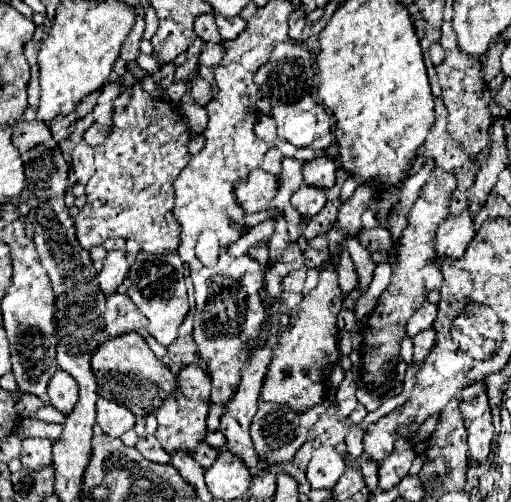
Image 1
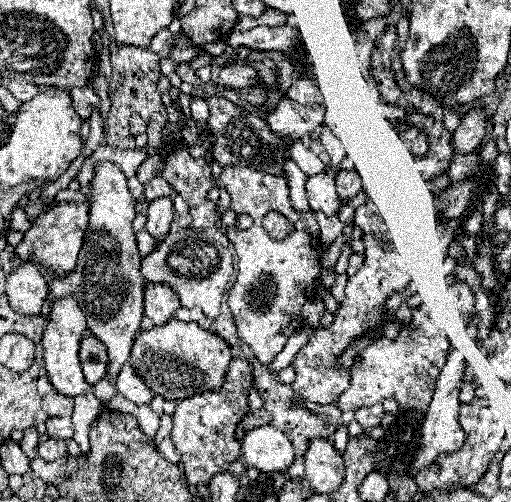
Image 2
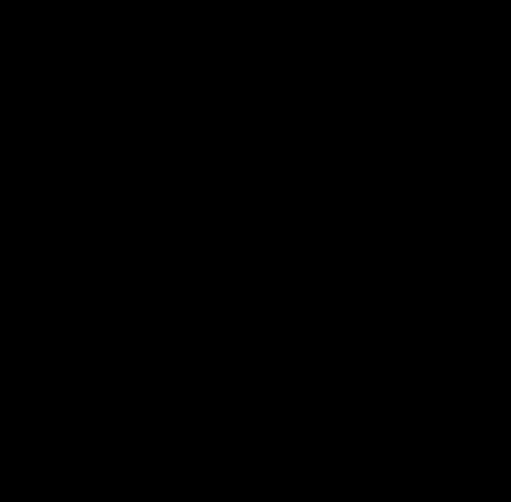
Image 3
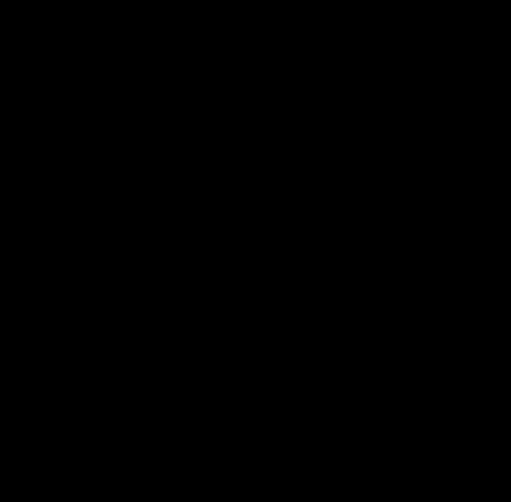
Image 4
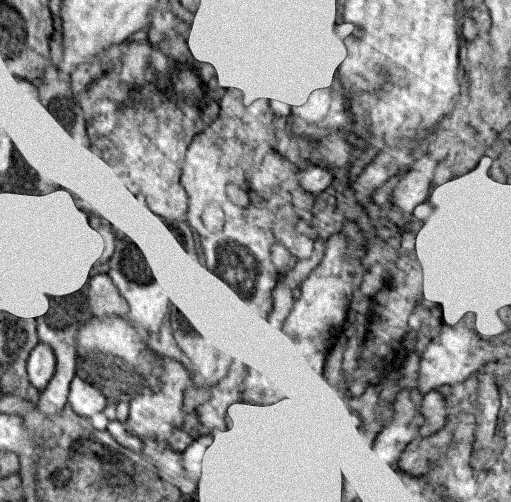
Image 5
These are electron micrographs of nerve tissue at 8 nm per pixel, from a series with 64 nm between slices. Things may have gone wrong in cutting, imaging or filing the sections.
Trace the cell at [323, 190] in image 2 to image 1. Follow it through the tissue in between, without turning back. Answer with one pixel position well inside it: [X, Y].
[255, 195]

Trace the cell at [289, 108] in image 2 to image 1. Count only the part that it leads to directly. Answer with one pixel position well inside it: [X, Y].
[265, 128]

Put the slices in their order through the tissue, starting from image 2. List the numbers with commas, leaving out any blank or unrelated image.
2, 5, 1

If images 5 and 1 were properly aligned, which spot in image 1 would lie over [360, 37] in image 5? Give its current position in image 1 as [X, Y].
[336, 64]

